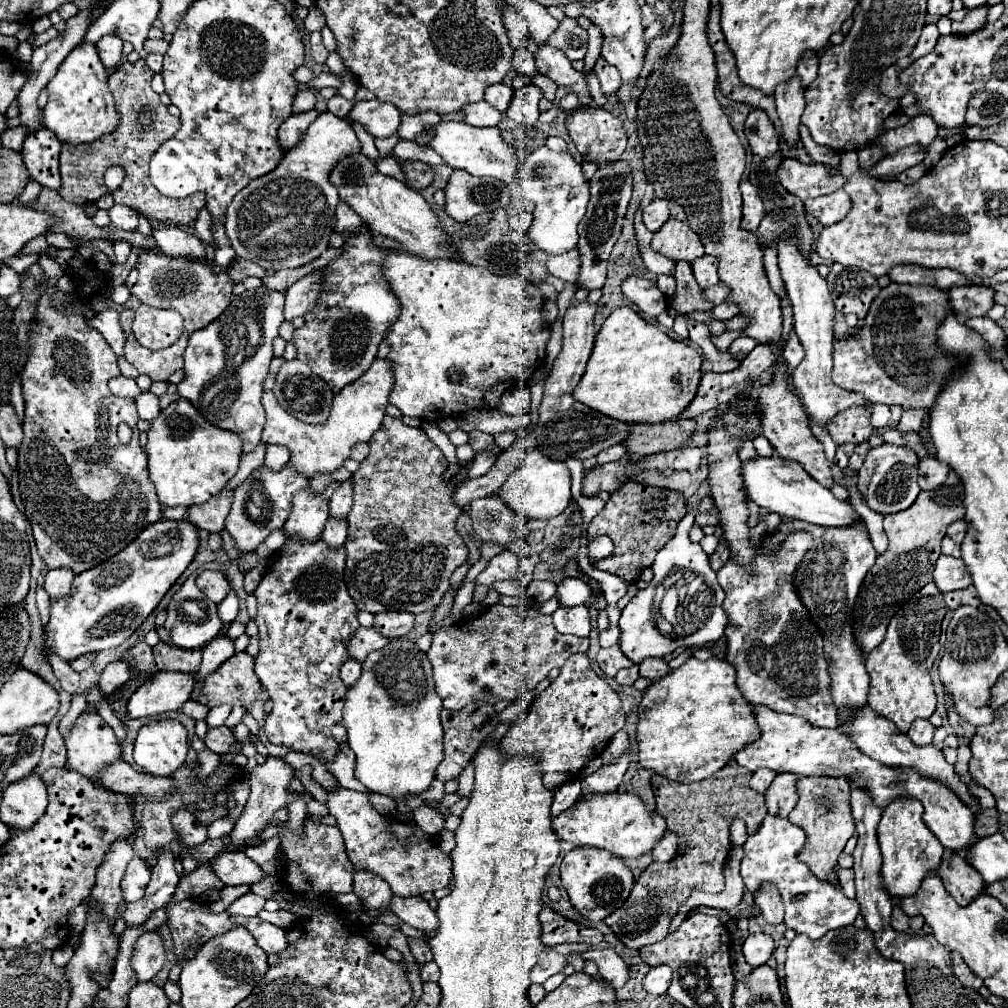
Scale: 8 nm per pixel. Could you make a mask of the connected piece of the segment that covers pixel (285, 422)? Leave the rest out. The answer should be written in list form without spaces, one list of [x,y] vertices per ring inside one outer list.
[[[375,359],[367,373],[363,373],[357,381],[349,383],[341,393],[333,399],[333,409],[323,425],[307,425],[291,417],[281,409],[273,395],[275,375],[269,373],[263,381],[263,409],[267,415],[267,423],[263,429],[263,443],[285,445],[291,451],[291,463],[303,477],[311,477],[319,473],[331,473],[343,465],[349,457],[349,451],[355,443],[369,441],[371,435],[381,427],[385,417],[385,407],[389,405],[389,393],[393,391],[393,369],[389,359]]]

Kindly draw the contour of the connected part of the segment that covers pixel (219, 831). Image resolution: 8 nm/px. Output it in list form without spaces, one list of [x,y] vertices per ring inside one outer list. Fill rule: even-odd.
[[[219,819],[219,821],[211,823],[211,825],[207,827],[207,839],[227,837],[227,835],[233,831],[233,825],[235,825],[235,821],[231,821],[231,819]]]

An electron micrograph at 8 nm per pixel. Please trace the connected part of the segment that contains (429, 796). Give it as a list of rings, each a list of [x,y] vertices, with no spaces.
[[[435,779],[428,790],[423,792],[420,797],[427,804],[437,804],[445,796],[444,783]]]

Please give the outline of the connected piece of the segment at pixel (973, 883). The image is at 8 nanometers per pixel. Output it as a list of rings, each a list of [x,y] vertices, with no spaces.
[[[945,853],[937,873],[945,889],[961,907],[969,905],[973,897],[979,897],[985,889],[983,877],[971,865],[967,865],[967,861],[957,853]]]

